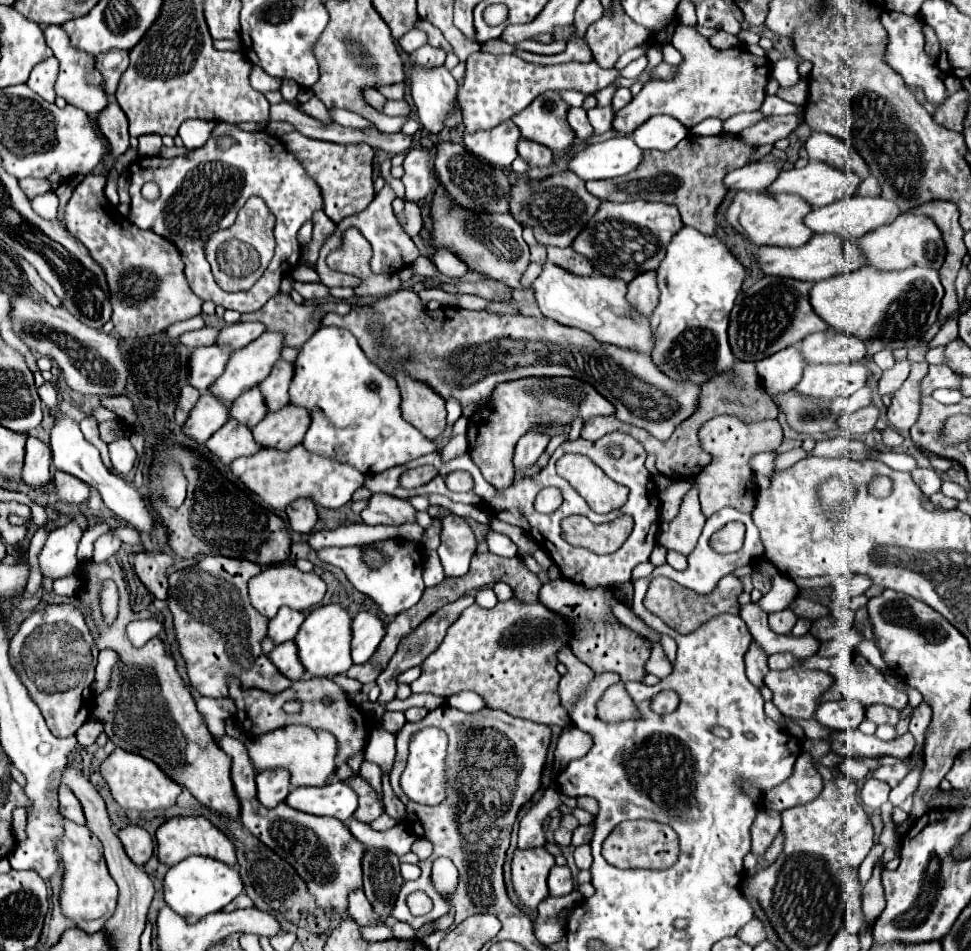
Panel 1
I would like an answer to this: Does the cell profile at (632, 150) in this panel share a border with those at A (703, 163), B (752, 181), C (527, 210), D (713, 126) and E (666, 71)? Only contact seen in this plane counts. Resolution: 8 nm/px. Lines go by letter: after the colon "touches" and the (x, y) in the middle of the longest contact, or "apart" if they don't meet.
A: touches (619, 176)
B: apart
C: touches (577, 175)
D: apart
E: apart

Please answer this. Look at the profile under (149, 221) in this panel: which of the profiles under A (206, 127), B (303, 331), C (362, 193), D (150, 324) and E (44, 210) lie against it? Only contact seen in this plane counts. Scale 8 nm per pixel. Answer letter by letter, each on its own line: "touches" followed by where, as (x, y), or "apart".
A: touches (206, 140)
B: touches (261, 307)
C: touches (305, 171)
D: touches (177, 250)
E: apart

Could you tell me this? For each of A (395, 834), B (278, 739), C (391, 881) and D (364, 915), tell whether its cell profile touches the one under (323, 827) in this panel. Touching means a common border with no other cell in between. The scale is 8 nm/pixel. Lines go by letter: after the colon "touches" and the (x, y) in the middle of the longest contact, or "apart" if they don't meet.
A: touches (353, 835)
B: touches (249, 757)
C: touches (361, 867)
D: touches (347, 896)

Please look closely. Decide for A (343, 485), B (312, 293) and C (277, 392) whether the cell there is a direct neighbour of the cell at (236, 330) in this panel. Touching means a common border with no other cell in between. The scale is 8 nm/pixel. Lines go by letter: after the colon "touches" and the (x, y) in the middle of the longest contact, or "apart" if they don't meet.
A: apart
B: apart
C: apart

